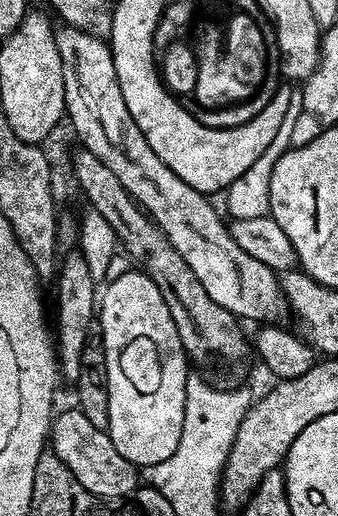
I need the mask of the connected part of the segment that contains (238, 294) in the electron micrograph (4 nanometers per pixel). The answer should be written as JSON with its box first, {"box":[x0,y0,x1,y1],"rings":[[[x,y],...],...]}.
{"box":[56,26,286,318],"rings":[[[64,26],[61,29],[56,32],[56,45],[64,63],[64,107],[67,119],[72,119],[72,128],[81,140],[79,143],[88,148],[90,154],[102,158],[106,166],[110,166],[110,171],[118,178],[118,182],[126,186],[126,190],[135,198],[137,204],[156,221],[156,225],[164,229],[168,241],[180,251],[186,266],[190,266],[190,270],[198,274],[198,282],[206,286],[206,294],[210,294],[210,298],[214,298],[218,306],[229,308],[237,318],[280,316],[286,312],[284,289],[278,283],[277,273],[258,262],[258,258],[251,259],[250,254],[246,254],[246,250],[242,250],[242,246],[238,246],[234,238],[229,236],[228,224],[220,221],[218,213],[212,212],[212,204],[208,201],[211,199],[205,193],[188,187],[186,182],[178,178],[178,174],[174,174],[174,170],[170,170],[170,166],[166,166],[166,162],[162,162],[162,158],[154,154],[154,150],[150,150],[150,142],[146,142],[142,130],[138,130],[134,118],[130,118],[130,110],[126,110],[126,98],[122,98],[118,74],[114,74],[111,47],[105,41],[77,28]]]}

